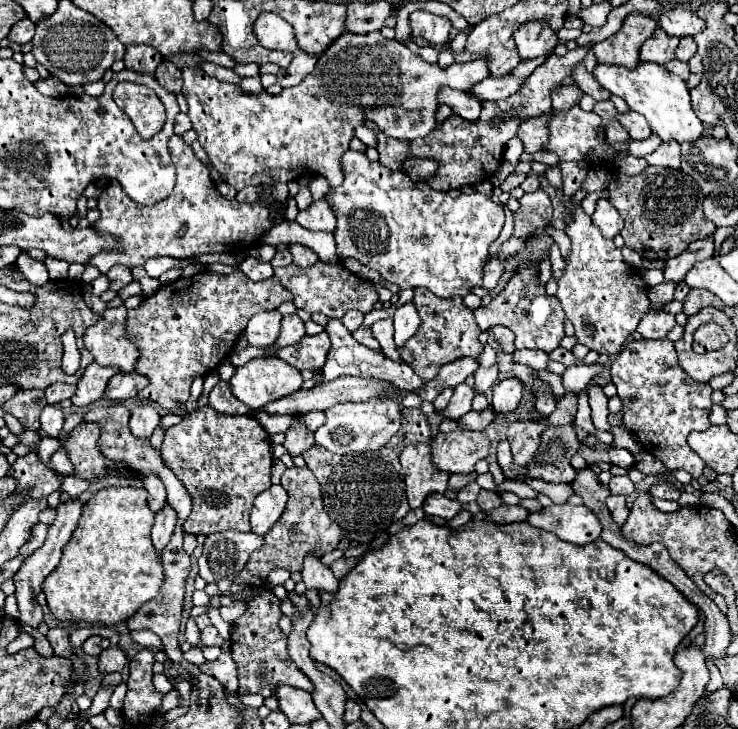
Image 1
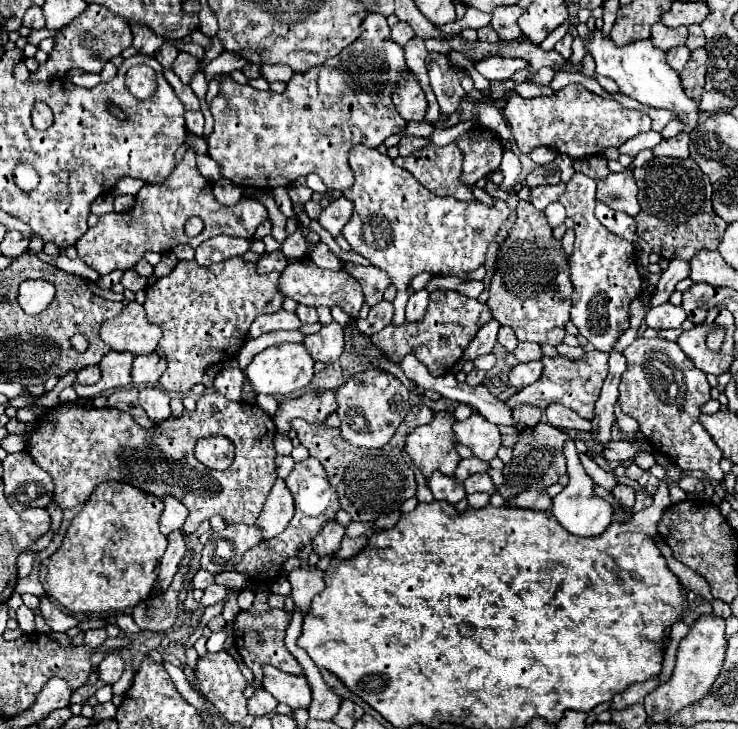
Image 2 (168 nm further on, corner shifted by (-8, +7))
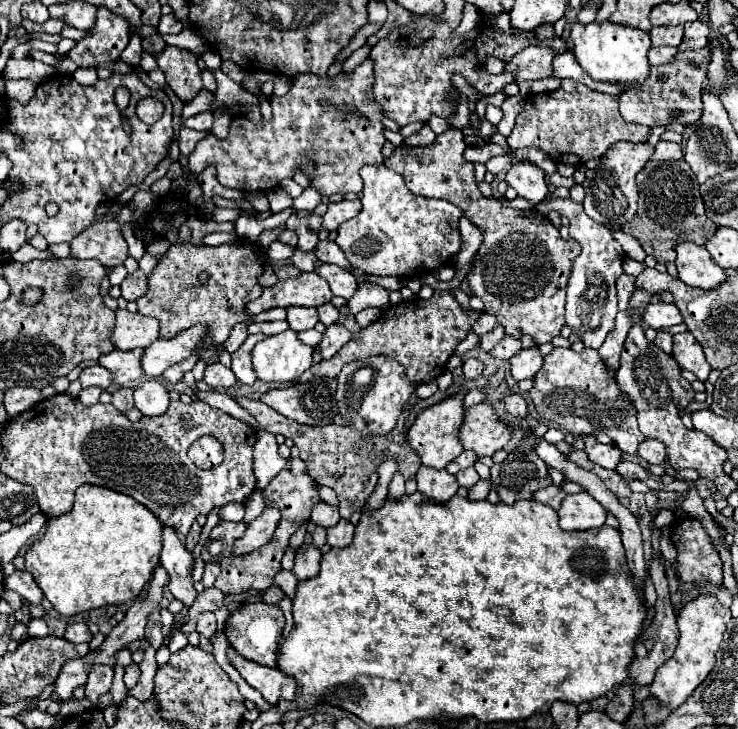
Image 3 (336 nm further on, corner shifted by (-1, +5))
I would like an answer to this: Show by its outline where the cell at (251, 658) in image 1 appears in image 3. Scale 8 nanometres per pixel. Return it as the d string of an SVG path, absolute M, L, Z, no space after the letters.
M243 603L237 611L233 611L227 617L225 623L225 635L231 643L231 647L243 655L249 661L257 661L259 665L277 667L277 649L283 633L285 617L279 605L267 605L267 603Z

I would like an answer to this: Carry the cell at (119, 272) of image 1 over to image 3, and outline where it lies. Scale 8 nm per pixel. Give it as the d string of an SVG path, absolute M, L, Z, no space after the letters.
M137 269L135 273L127 275L127 279L121 283L121 295L127 299L127 301L137 301L139 297L143 297L147 291L149 291L149 277Z

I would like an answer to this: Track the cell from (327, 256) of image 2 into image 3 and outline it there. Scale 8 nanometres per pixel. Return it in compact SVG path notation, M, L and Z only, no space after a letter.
M321 265L315 269L323 279L327 279L327 283L331 285L331 291L333 295L339 295L343 299L349 299L353 297L355 289L357 289L357 279L347 271L347 269L341 269L337 265Z

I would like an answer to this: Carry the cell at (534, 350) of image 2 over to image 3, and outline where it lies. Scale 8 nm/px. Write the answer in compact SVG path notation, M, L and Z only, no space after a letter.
M505 335L505 337L491 349L491 355L497 357L497 359L511 359L511 357L517 355L519 351L521 351L521 341L515 339L515 337Z

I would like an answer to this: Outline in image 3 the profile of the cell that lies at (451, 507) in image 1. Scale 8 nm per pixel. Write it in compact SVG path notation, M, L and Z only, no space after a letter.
M423 465L415 477L417 489L433 501L449 501L459 489L455 475L447 473L445 469L431 469Z

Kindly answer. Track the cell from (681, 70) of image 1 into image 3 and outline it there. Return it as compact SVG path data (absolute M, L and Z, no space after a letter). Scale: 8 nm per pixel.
M651 47L649 49L649 65L665 65L677 53L675 47Z

